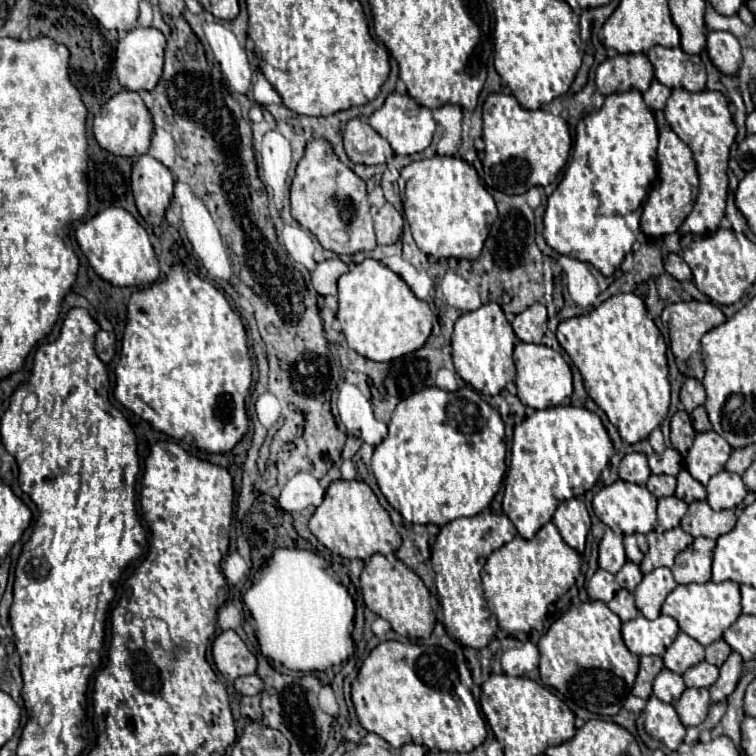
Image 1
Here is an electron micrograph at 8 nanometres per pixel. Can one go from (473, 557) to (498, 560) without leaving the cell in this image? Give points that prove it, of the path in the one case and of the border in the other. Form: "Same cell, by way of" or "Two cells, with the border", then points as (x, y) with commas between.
Two cells, with the border (486, 599), (481, 579), (482, 568), (484, 568), (488, 556), (494, 550), (502, 548), (504, 544), (511, 542), (517, 535)

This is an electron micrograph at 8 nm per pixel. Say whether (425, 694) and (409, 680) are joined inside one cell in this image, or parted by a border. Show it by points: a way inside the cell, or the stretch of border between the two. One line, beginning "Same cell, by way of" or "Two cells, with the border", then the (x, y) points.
Same cell, by way of (418, 689)

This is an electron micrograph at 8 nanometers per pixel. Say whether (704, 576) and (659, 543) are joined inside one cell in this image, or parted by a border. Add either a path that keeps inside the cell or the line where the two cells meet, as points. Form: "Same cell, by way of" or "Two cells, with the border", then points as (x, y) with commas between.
Two cells, with the border (671, 569), (674, 567), (676, 556), (680, 552), (686, 550), (688, 546), (691, 546), (692, 542), (694, 541), (694, 538)

